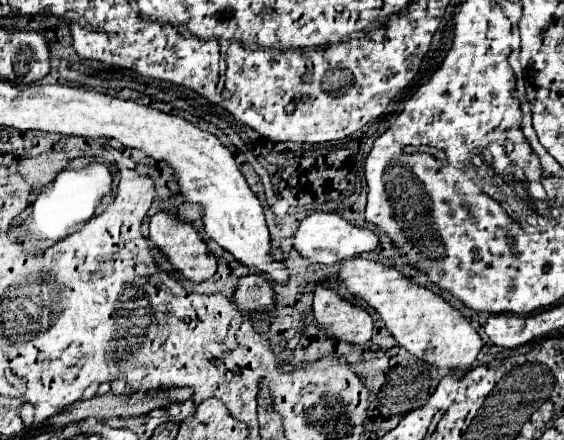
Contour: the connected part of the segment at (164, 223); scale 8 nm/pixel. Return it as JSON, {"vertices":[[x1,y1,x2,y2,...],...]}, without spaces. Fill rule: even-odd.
{"vertices":[[157,213,149,221,149,239,167,257,167,261,173,265,173,269,179,275,183,275,185,279,189,279,191,283,197,285,197,283,203,283,209,277,213,277,213,273,217,269,217,261,215,261,213,253,209,253,203,239,197,235,197,231,189,223,177,221,169,213]]}

